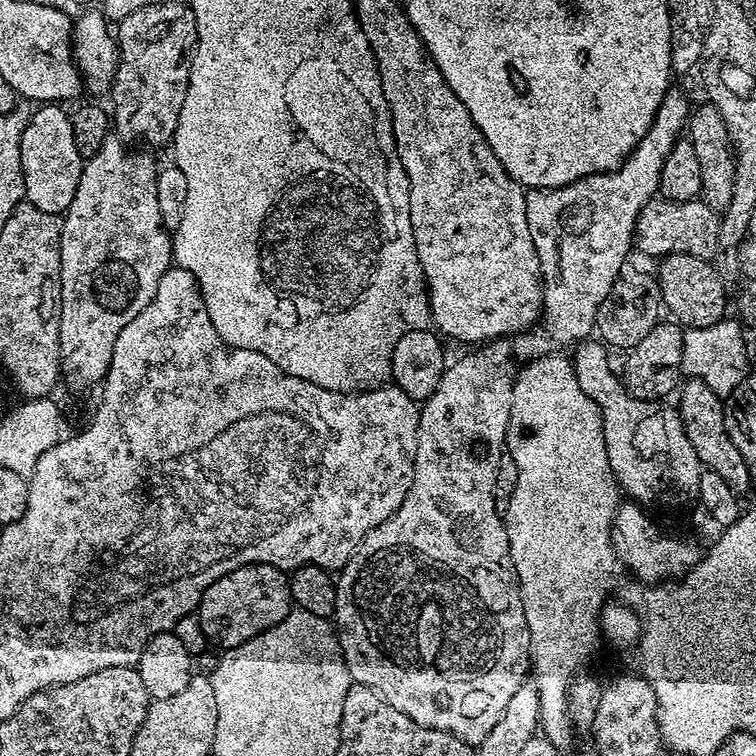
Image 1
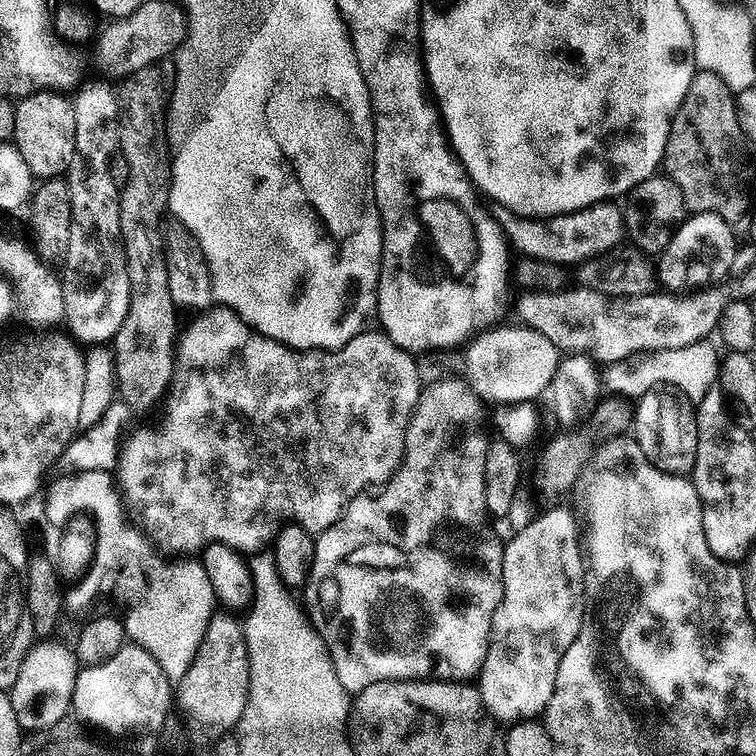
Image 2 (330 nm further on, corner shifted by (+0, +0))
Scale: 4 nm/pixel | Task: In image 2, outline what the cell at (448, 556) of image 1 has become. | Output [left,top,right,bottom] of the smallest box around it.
[302,378,504,694]

